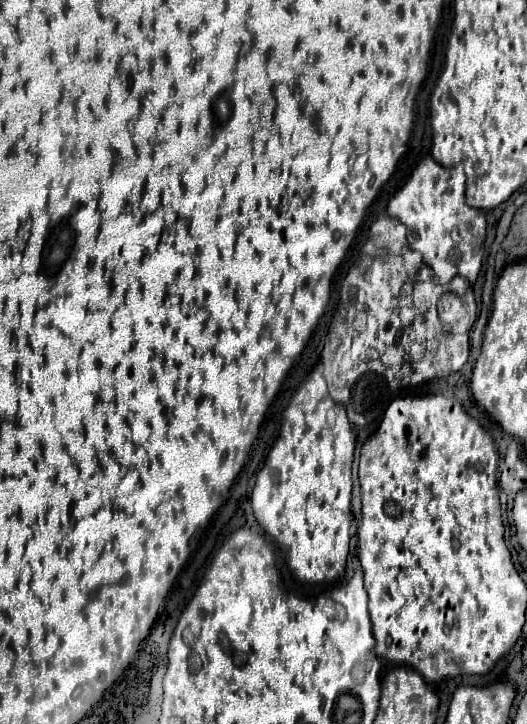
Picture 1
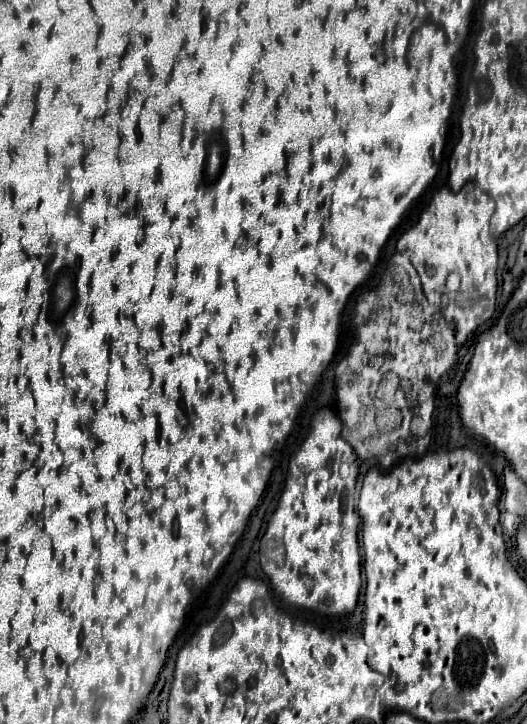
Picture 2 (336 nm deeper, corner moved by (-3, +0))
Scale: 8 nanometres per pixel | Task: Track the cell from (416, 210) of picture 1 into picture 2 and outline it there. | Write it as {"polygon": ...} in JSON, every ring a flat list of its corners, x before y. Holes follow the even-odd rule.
{"polygon":[[471,182,457,194,443,188,433,196,417,226,403,232,397,240,397,252,411,252,413,256,413,266,419,272,427,300,441,312,445,322,455,326,457,344,463,344,467,336,495,312,497,242,489,232,493,212,493,198],[453,274,459,274,455,286,449,284]]}

